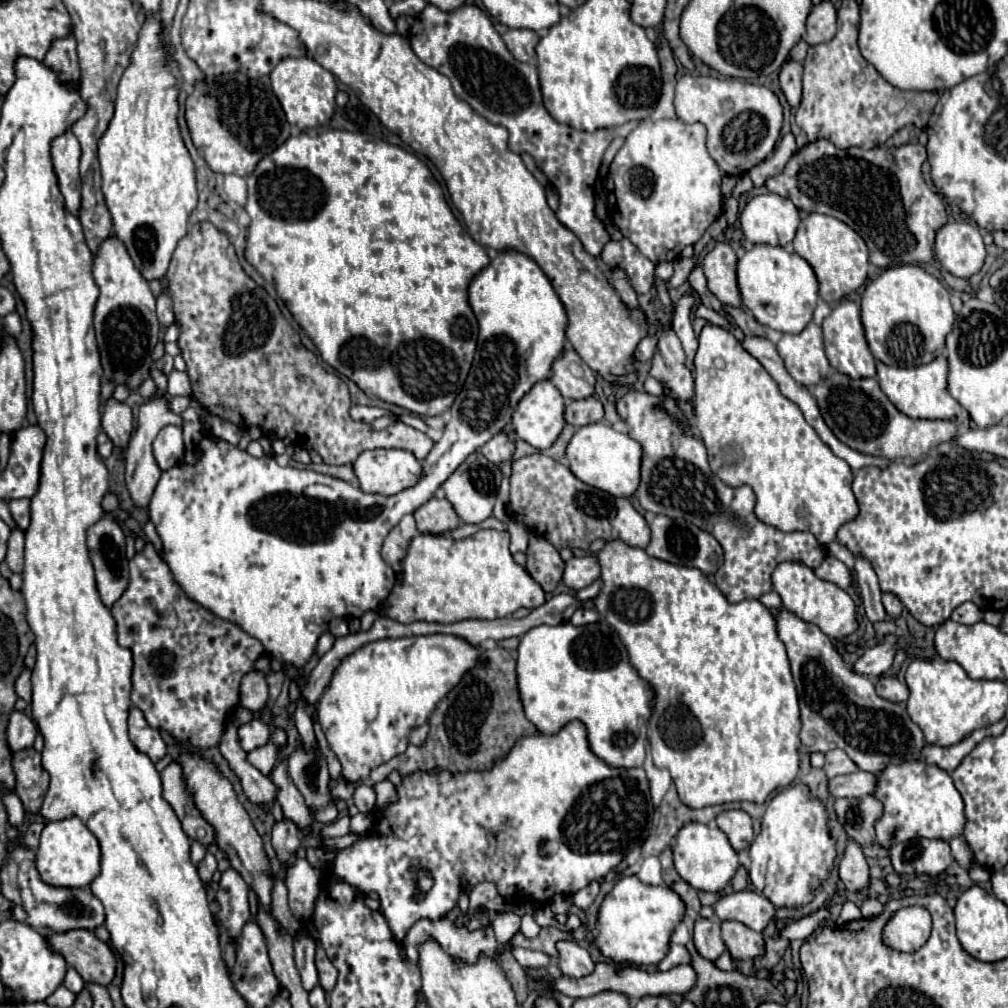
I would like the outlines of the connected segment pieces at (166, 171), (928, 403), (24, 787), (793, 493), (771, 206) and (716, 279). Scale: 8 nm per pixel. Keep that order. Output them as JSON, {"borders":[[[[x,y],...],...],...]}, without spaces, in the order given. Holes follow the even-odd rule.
{"borders":[[[[147,17],[137,47],[133,51],[131,65],[125,69],[119,93],[115,99],[115,115],[99,139],[99,161],[101,161],[101,189],[105,195],[107,209],[113,219],[113,235],[125,245],[137,271],[147,279],[163,279],[173,257],[177,243],[189,231],[189,215],[197,205],[195,189],[195,165],[189,151],[183,145],[177,125],[177,93],[181,81],[171,75],[167,65],[167,45],[161,41],[161,23],[155,17]]],[[[941,355],[927,365],[901,369],[877,363],[877,379],[889,401],[913,419],[955,419],[965,417],[965,409],[947,391],[947,359]]],[[[33,747],[13,753],[13,771],[15,771],[15,779],[17,779],[17,783],[15,783],[17,797],[21,799],[27,813],[37,813],[43,803],[43,797],[47,793],[47,787],[49,787],[49,773],[41,765],[41,753],[35,751]]],[[[709,323],[699,335],[699,349],[695,355],[695,419],[699,437],[709,453],[711,471],[729,487],[749,485],[755,491],[755,515],[759,521],[787,533],[807,531],[815,535],[821,545],[827,545],[835,541],[841,525],[857,517],[859,507],[851,491],[851,467],[829,451],[813,427],[803,419],[799,407],[781,395],[765,367],[741,347],[733,333]],[[713,361],[725,361],[725,367],[715,369]]],[[[777,193],[755,195],[739,215],[743,237],[747,241],[779,247],[793,241],[799,221],[799,211],[791,199]]],[[[715,243],[715,247],[703,259],[703,273],[707,277],[709,291],[727,305],[741,307],[741,297],[735,281],[735,261],[737,255],[729,243]]]]}

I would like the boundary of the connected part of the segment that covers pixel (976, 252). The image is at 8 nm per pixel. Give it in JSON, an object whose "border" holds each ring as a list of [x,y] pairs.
{"border":[[[968,220],[948,222],[937,231],[935,257],[945,271],[969,279],[985,261],[985,245],[978,226]]]}

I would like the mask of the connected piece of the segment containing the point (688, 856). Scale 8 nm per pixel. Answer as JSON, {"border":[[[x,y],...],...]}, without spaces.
{"border":[[[687,823],[679,829],[673,847],[673,861],[679,877],[685,879],[691,887],[703,891],[721,891],[739,867],[737,853],[731,847],[727,835],[719,827],[703,823]]]}

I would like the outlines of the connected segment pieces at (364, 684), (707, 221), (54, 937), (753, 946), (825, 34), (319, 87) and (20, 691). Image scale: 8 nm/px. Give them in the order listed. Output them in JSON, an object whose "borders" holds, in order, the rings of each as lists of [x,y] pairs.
{"borders":[[[[423,635],[423,637],[399,637],[371,641],[351,655],[333,671],[331,683],[317,701],[317,721],[325,733],[329,749],[339,759],[343,771],[341,777],[347,783],[369,779],[369,773],[403,753],[409,745],[409,733],[417,725],[423,725],[433,707],[457,685],[457,679],[477,663],[479,653],[475,647],[453,635]]],[[[679,119],[643,121],[629,133],[617,151],[609,175],[607,193],[611,199],[611,217],[621,233],[653,263],[675,261],[683,247],[695,245],[705,229],[721,215],[721,173],[705,147],[705,127],[701,123],[683,123]]],[[[71,929],[65,933],[47,935],[53,953],[63,955],[67,965],[71,965],[87,983],[107,985],[111,983],[117,967],[113,949],[99,941],[89,929]]],[[[723,921],[721,923],[721,939],[731,953],[733,959],[753,959],[763,955],[765,943],[761,933],[745,927],[737,921]]],[[[825,1],[813,7],[813,11],[809,13],[805,41],[813,47],[831,41],[833,35],[835,35],[835,7],[829,1]]],[[[285,57],[271,71],[271,87],[279,99],[287,121],[299,129],[313,129],[317,125],[327,125],[329,115],[335,109],[335,77],[315,63],[311,57]]],[[[25,667],[19,675],[19,679],[15,681],[15,693],[25,699],[27,703],[31,701],[31,671]]]]}

